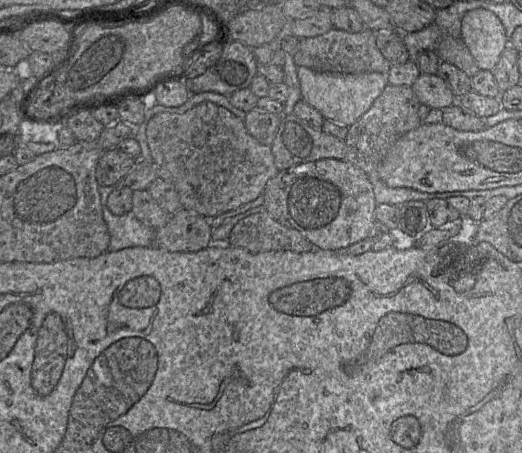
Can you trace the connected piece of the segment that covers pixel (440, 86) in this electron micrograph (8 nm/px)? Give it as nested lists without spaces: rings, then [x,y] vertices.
[[[421,74],[411,86],[420,105],[444,109],[457,102],[449,86],[437,74]]]

